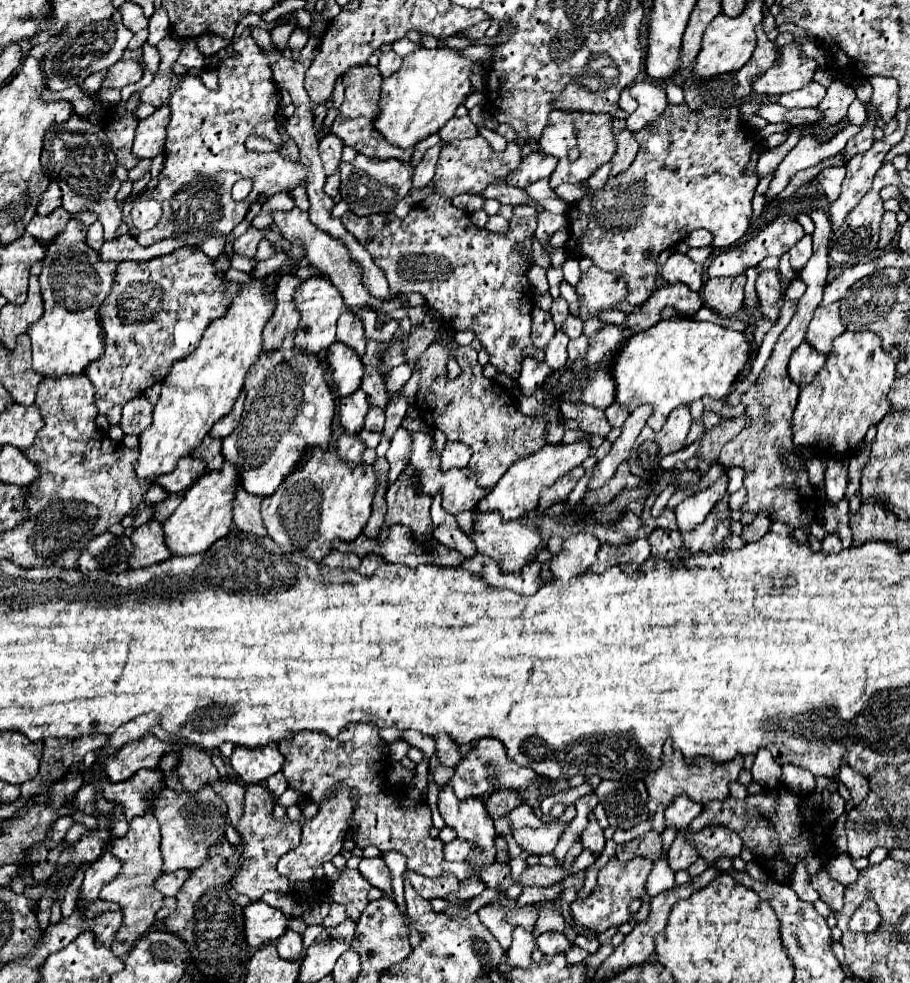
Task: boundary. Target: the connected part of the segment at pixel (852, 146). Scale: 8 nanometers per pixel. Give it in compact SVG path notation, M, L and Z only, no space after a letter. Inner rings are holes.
M868 105L868 115L870 115L870 121L864 123L862 131L854 139L850 139L848 145L846 145L846 149L844 149L846 159L850 159L850 157L854 157L858 153L864 153L864 151L868 151L872 147L872 143L874 143L874 127L876 127L876 121L874 121L876 109L872 105Z

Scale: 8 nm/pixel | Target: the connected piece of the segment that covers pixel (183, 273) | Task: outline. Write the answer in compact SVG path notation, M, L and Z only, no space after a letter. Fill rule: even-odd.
M182 247L150 261L118 263L112 291L98 311L104 329L104 353L86 367L88 379L96 385L96 405L100 413L106 413L114 405L126 405L154 383L160 383L168 375L174 361L190 355L198 347L204 329L214 319L226 315L226 307L230 307L230 301L238 293L240 285L224 281L222 271L214 267L214 261L202 249Z

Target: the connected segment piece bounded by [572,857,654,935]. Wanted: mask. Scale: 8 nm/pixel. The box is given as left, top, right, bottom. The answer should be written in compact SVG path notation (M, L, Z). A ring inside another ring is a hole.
M612 857L608 861L608 865L598 871L598 885L592 891L592 895L584 901L572 903L572 913L574 913L576 925L600 935L600 933L608 931L610 927L620 927L622 923L628 923L628 905L632 899L646 895L646 879L652 871L652 865L654 863L644 857L634 857L628 863L622 863L616 857Z

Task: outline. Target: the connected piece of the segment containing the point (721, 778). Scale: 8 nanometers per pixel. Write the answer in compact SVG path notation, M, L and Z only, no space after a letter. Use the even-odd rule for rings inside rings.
M666 741L666 743L664 743L664 755L662 755L662 767L660 767L658 771L650 771L650 773L644 777L648 795L650 795L650 799L648 799L648 803L646 803L649 810L648 819L630 830L617 829L612 839L617 844L624 844L636 837L645 835L652 829L654 809L656 809L658 805L670 805L672 799L678 797L678 795L682 795L682 793L686 793L690 799L696 799L696 801L702 803L702 805L706 805L706 803L712 801L712 799L720 799L720 801L726 799L726 797L730 795L728 785L738 779L740 769L742 769L742 757L740 757L740 755L736 755L736 759L726 761L726 763L716 763L716 761L712 761L712 759L704 759L704 757L702 757L702 759L696 759L696 763L688 765L688 763L684 761L684 757L680 755L680 751L672 749L672 743Z

